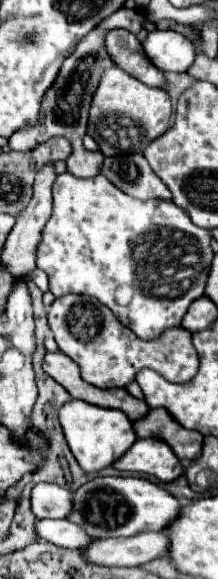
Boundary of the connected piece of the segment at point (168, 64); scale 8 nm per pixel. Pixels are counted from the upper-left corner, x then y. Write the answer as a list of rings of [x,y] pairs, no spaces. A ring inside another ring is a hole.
[[[153,30],[143,42],[147,58],[163,72],[187,72],[195,60],[193,44],[179,32]]]

